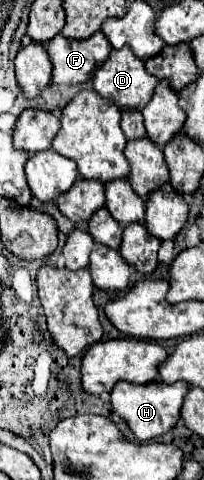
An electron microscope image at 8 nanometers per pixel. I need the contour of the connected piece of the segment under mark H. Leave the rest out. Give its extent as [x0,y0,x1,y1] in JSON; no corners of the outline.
[111,381,187,441]

